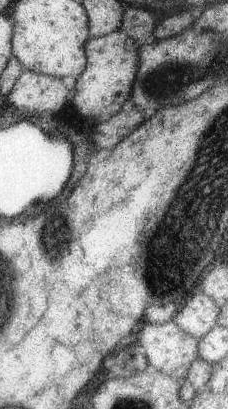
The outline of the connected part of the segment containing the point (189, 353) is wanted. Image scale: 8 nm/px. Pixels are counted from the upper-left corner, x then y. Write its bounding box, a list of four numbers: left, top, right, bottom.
[137,320,200,380]

